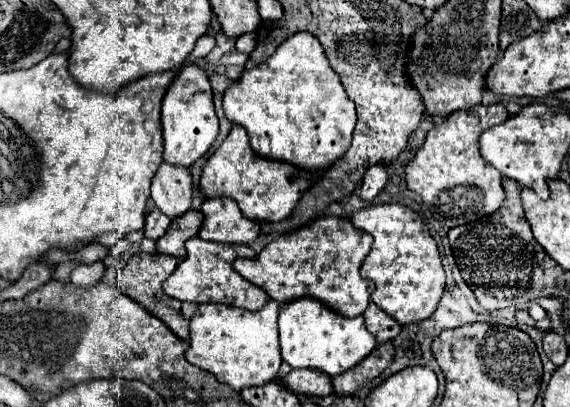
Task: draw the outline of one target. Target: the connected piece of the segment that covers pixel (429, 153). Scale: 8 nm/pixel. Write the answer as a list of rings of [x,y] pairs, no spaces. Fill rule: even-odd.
[[[477,104],[471,110],[457,110],[449,114],[439,126],[433,126],[423,142],[423,146],[415,152],[413,160],[405,166],[405,182],[407,188],[417,192],[425,206],[431,210],[433,218],[447,228],[463,226],[469,222],[477,222],[483,216],[491,216],[505,202],[505,190],[501,186],[503,176],[487,164],[487,160],[479,152],[479,136],[503,124],[509,118],[509,112],[503,104],[483,106]]]

